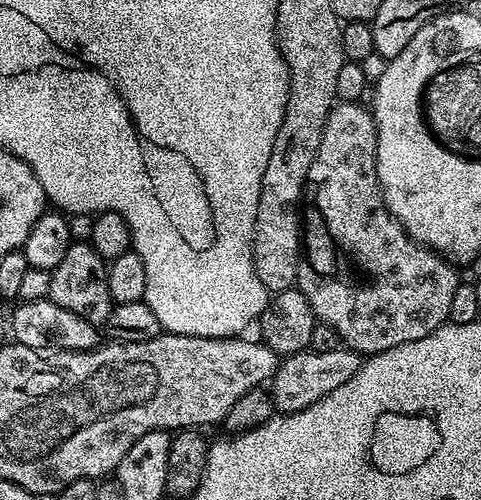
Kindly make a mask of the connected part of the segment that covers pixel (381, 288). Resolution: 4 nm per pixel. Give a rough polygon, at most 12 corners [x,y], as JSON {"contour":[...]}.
{"contour":[[336,102],[297,290],[363,357],[448,322],[458,270],[379,188],[375,116]]}

